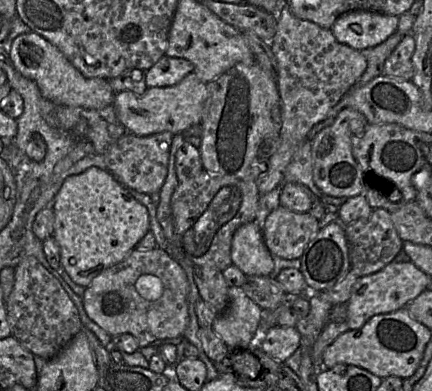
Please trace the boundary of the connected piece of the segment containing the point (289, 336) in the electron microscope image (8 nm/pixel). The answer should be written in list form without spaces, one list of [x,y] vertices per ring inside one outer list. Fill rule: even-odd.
[[[272,326],[258,339],[260,349],[277,360],[284,362],[301,344],[301,335],[296,327]]]

